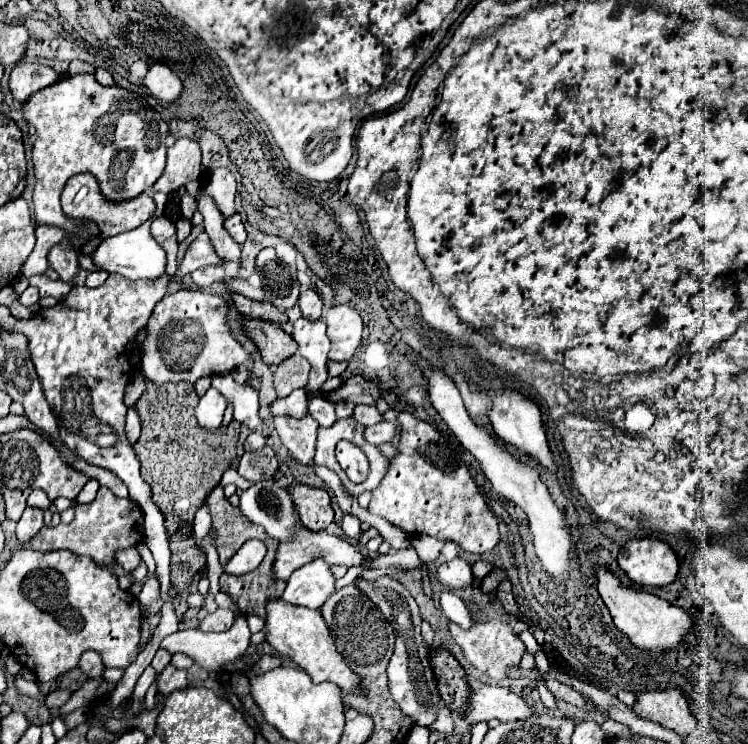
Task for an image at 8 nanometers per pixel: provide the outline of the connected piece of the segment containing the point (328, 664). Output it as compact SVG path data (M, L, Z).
M272 598L266 604L264 634L266 642L280 656L292 658L300 668L304 668L304 672L308 672L314 682L334 682L342 688L342 692L354 692L360 688L360 678L348 668L348 664L338 654L320 610L286 604L282 598Z

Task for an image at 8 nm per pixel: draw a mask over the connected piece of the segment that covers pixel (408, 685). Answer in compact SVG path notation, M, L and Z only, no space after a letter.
M380 576L374 582L368 582L364 578L356 580L356 586L360 590L364 590L364 594L376 604L380 606L382 614L392 620L394 632L396 632L396 650L392 654L392 660L388 664L388 686L390 686L390 694L392 698L398 702L400 710L412 718L414 726L430 726L436 722L440 708L444 706L438 686L436 686L436 676L432 672L432 664L430 664L430 656L428 656L428 648L420 636L420 610L418 604L414 602L414 598L410 596L410 592L394 578L390 576Z

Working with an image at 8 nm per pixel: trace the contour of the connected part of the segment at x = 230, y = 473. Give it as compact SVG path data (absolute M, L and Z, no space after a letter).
M228 468L228 470L224 472L224 476L222 476L222 480L220 480L220 486L228 486L228 484L236 484L240 490L246 490L246 488L250 486L250 482L244 480L244 478L236 472L236 468Z

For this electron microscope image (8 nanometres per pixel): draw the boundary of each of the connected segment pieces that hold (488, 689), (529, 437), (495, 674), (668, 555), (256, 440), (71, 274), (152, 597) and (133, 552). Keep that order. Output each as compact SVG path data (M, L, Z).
M470 680L470 690L472 704L462 716L462 720L466 720L468 724L488 722L492 718L498 718L500 722L512 722L540 714L540 710L534 704L528 704L522 696L514 694L508 688L490 686L480 680Z
M500 390L492 394L492 402L494 408L490 412L490 420L492 420L492 428L494 434L510 448L516 448L520 452L524 452L528 458L536 460L546 472L556 472L556 464L554 464L554 456L542 426L542 418L540 418L540 410L534 402L526 400L522 394L512 392L512 390Z
M490 620L490 622L474 622L470 630L462 630L456 624L450 624L450 632L452 638L458 642L458 646L464 650L466 658L482 672L486 672L490 678L494 680L502 680L506 678L506 668L512 664L520 664L522 652L524 652L524 644L518 638L516 632L512 632L512 628L500 620Z
M642 538L628 542L618 554L618 564L638 586L668 586L676 580L678 562L666 542Z
M250 432L250 436L244 442L244 450L258 450L266 444L266 438L260 432Z
M56 244L50 254L48 254L48 262L50 266L60 274L60 278L68 284L74 284L76 274L80 272L78 266L78 252L72 248L60 248L60 244Z
M152 576L152 578L148 578L148 580L142 584L142 592L140 592L140 596L138 596L138 602L140 602L142 608L148 608L152 602L158 600L158 596L160 596L160 584L158 584L158 580Z
M128 548L124 552L118 552L118 564L126 570L126 574L130 574L136 566L142 564L142 558L140 558L136 548Z

